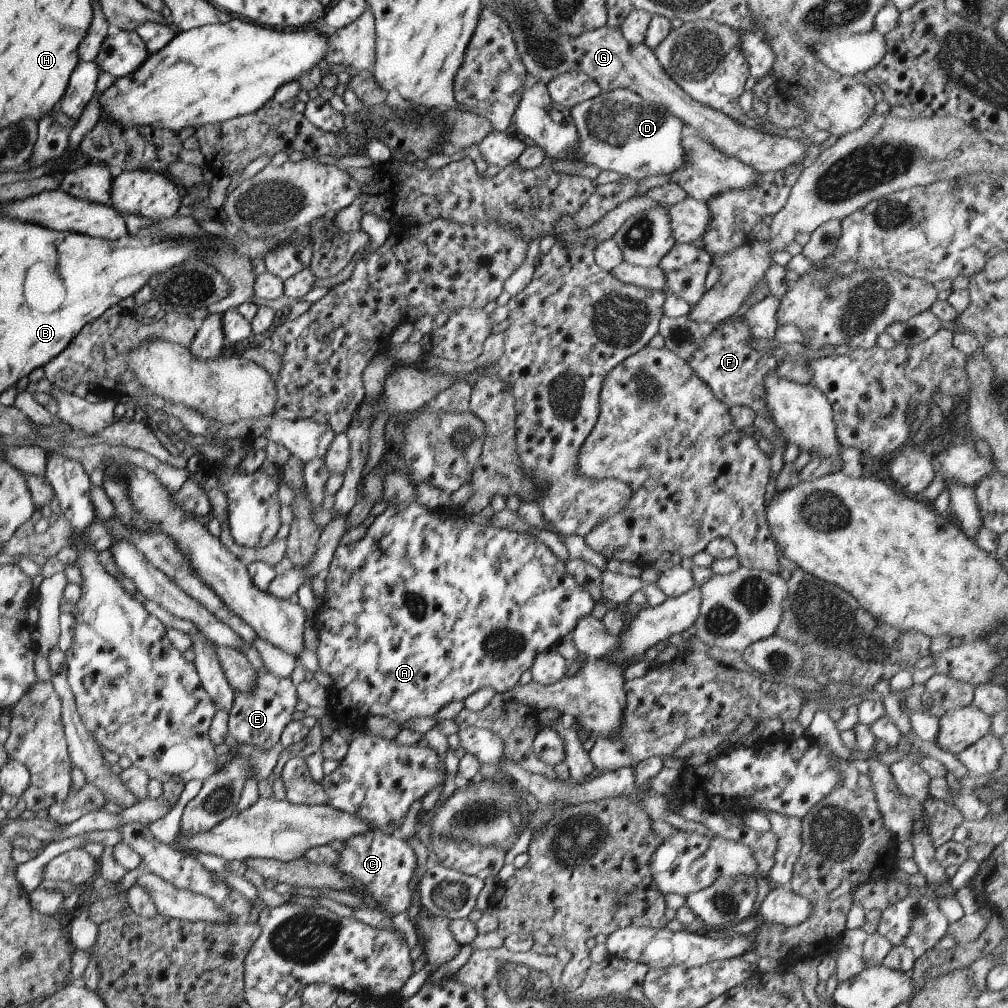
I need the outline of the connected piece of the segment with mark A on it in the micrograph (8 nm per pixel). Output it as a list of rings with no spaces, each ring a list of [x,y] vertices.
[[[381,462],[381,500],[387,504],[385,510],[377,515],[367,527],[365,536],[359,541],[347,545],[337,545],[327,568],[325,593],[315,608],[315,622],[312,628],[317,630],[316,657],[319,670],[331,678],[329,696],[336,693],[348,714],[357,712],[357,716],[385,716],[393,722],[401,723],[411,718],[433,716],[449,702],[465,700],[469,694],[491,686],[496,693],[505,692],[517,684],[519,677],[527,671],[533,658],[541,652],[555,648],[567,632],[571,632],[579,618],[585,618],[594,605],[594,600],[581,583],[571,573],[568,561],[561,561],[551,550],[533,535],[496,528],[492,525],[478,525],[462,517],[462,508],[450,508],[446,511],[427,510],[415,500],[415,483],[410,474],[397,470],[385,470]]]

